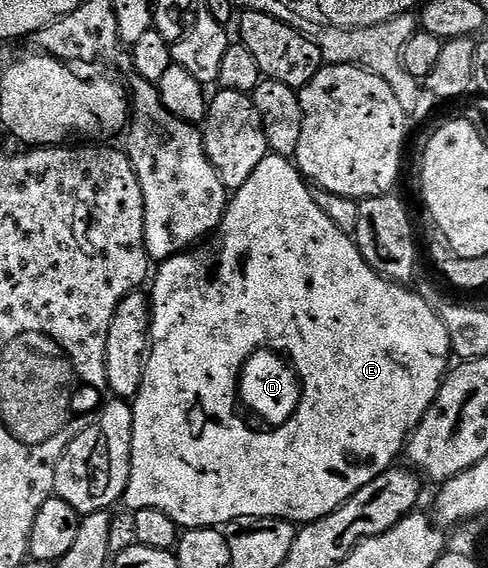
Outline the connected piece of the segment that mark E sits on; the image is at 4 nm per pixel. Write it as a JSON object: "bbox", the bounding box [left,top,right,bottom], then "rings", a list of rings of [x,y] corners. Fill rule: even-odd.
{"bbox":[123,155,453,529],"rings":[[[267,155],[250,173],[246,185],[242,185],[231,196],[228,207],[224,211],[224,219],[218,228],[220,240],[216,248],[207,255],[201,249],[192,249],[187,253],[170,256],[155,268],[151,280],[152,291],[152,333],[148,364],[144,370],[144,380],[140,392],[132,403],[134,413],[134,437],[132,438],[132,464],[130,477],[124,490],[123,506],[135,513],[142,509],[158,509],[166,513],[176,522],[177,528],[191,529],[194,527],[223,528],[232,519],[242,517],[262,517],[263,519],[286,519],[293,525],[313,523],[338,509],[362,485],[370,485],[374,477],[386,473],[401,458],[412,430],[426,417],[430,405],[438,397],[440,387],[450,370],[448,359],[453,358],[450,337],[446,333],[446,325],[440,319],[440,312],[431,307],[426,300],[407,286],[393,283],[385,279],[367,263],[356,247],[353,236],[346,234],[318,205],[312,196],[313,188],[309,186],[299,167],[291,158],[282,155]],[[273,343],[286,348],[297,358],[301,367],[298,377],[305,390],[303,406],[299,415],[292,419],[283,430],[276,435],[251,435],[234,411],[235,372],[243,359],[250,352],[263,344]]]}

